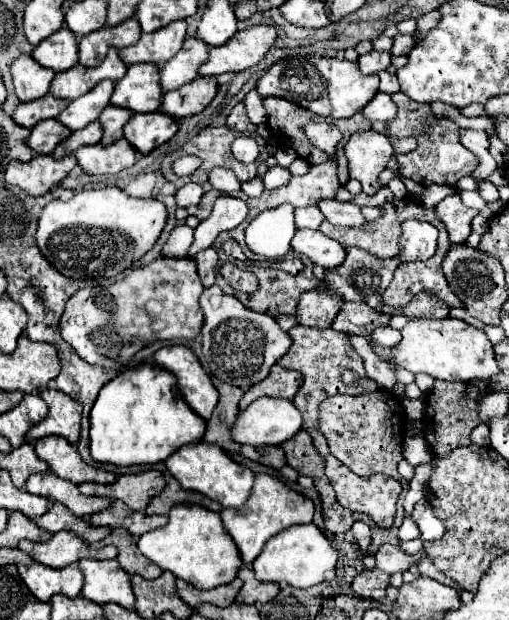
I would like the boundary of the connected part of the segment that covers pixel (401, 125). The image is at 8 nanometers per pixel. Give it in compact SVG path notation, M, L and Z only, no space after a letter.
M396 93L392 95L392 101L398 107L398 113L392 121L386 123L388 127L388 135L390 137L414 137L418 139L418 147L406 155L396 155L396 161L400 165L400 173L416 183L422 185L450 185L454 187L458 183L460 177L464 175L472 175L472 171L478 167L478 159L460 145L460 129L454 121L450 121L448 117L436 117L432 113L430 103L418 103L412 101L410 97Z

